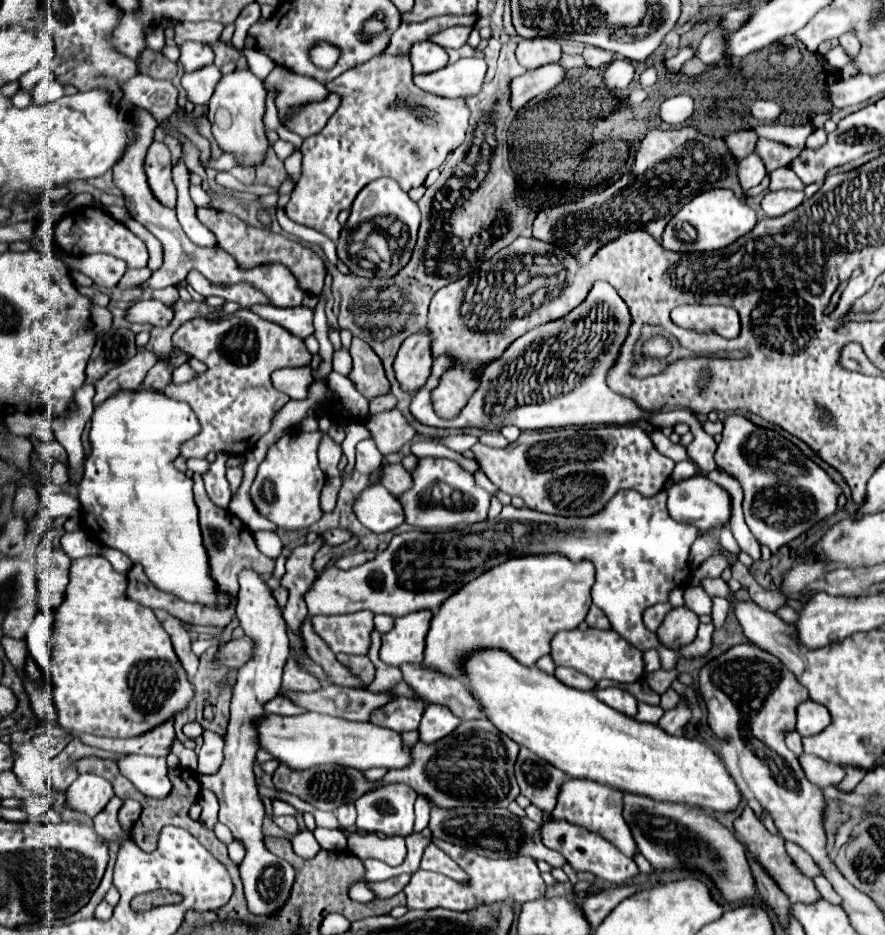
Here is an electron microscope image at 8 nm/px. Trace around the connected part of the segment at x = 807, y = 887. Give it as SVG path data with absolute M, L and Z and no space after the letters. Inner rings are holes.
M746 806L746 808L742 810L742 814L734 820L734 828L736 828L738 838L742 838L742 842L744 842L746 848L750 850L750 854L770 872L770 876L776 880L776 884L780 884L782 892L786 892L786 896L790 898L790 904L798 904L798 902L802 902L802 904L814 904L814 902L822 900L820 892L818 892L816 886L814 886L814 880L812 880L810 876L802 874L800 868L798 868L798 866L792 862L792 858L788 856L786 846L784 846L786 840L784 840L782 836L770 834L770 832L762 826L762 822L758 820L758 816L752 812L752 808Z

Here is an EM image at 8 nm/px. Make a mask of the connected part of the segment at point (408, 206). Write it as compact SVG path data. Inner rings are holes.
M380 178L380 180L370 182L366 188L362 188L362 192L356 196L356 200L354 200L354 204L352 204L352 208L350 208L350 218L348 218L346 226L342 228L342 234L340 234L340 240L338 240L338 258L340 258L354 274L358 274L358 276L368 276L368 278L374 276L372 270L364 270L364 268L360 268L356 262L352 262L352 258L348 256L348 250L346 250L346 240L348 240L348 234L350 234L352 228L356 228L356 226L362 224L362 222L372 220L374 216L394 216L394 218L398 218L400 222L404 222L404 224L408 226L408 236L410 236L410 240L408 240L408 246L406 246L406 256L402 256L404 260L400 262L398 270L400 270L402 266L406 266L406 262L410 260L410 252L412 252L412 246L414 246L414 242L416 242L416 234L418 234L418 226L420 226L420 208L418 208L418 204L416 204L414 200L410 200L408 192L404 192L404 190L398 186L396 180L392 180L392 178Z

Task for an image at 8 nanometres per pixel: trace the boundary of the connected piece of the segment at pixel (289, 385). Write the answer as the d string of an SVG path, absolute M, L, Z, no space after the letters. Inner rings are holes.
M300 366L300 368L282 368L272 374L274 388L286 392L292 400L306 400L308 388L314 382L312 378L312 366Z

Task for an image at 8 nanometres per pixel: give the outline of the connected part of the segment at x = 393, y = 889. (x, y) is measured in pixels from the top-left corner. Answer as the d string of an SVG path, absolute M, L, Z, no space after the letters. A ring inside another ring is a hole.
M402 874L398 878L390 878L390 880L384 880L384 882L370 882L370 888L376 890L378 898L390 898L390 896L402 892L404 886L408 884L408 880L410 880L410 876Z

